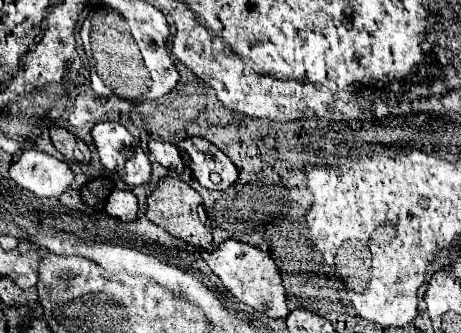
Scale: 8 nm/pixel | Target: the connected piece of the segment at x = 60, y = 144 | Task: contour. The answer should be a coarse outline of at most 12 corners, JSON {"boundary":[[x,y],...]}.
{"boundary":[[49,127],[51,141],[67,161],[89,163],[91,151],[67,129]]}

